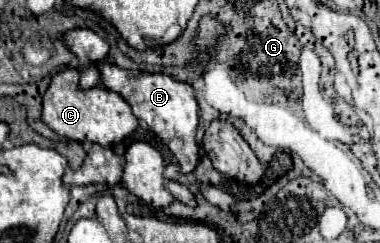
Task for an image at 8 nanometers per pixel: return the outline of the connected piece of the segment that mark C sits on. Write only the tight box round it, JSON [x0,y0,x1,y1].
[42,68,138,146]

